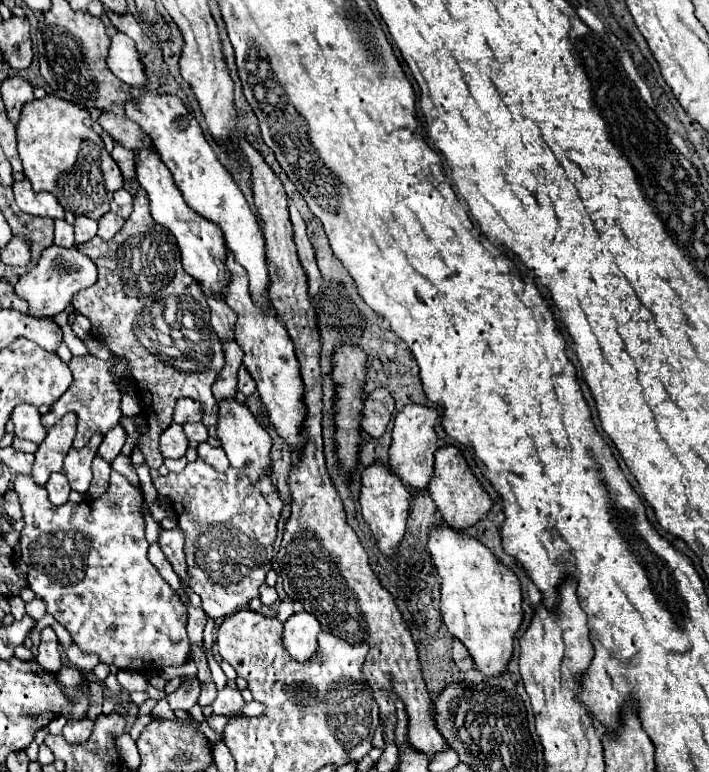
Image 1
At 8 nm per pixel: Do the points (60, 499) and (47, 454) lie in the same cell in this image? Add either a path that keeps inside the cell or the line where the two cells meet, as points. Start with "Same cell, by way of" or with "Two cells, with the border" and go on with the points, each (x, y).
Two cells, with the border (45, 487), (46, 483), (48, 483), (49, 481), (50, 475), (56, 474), (57, 472), (63, 472)

